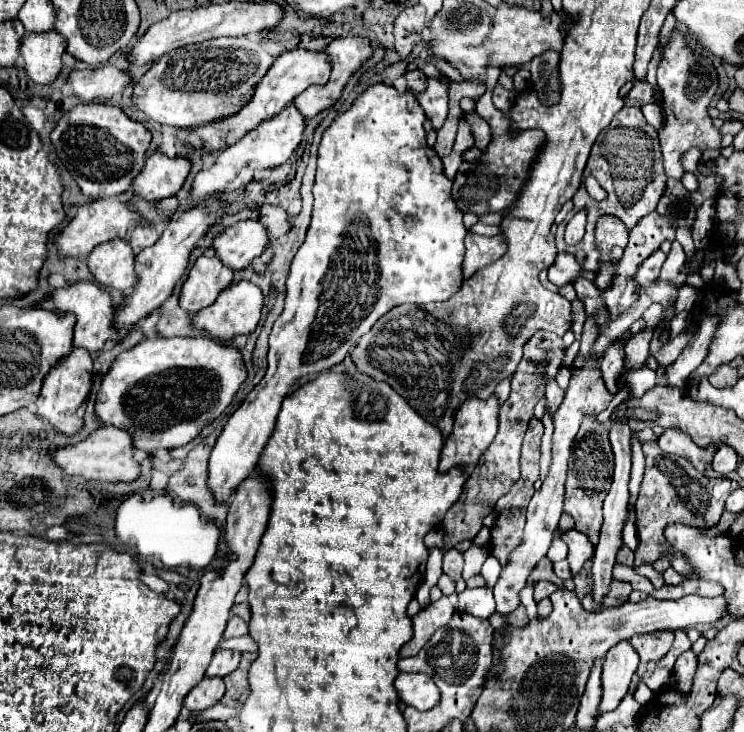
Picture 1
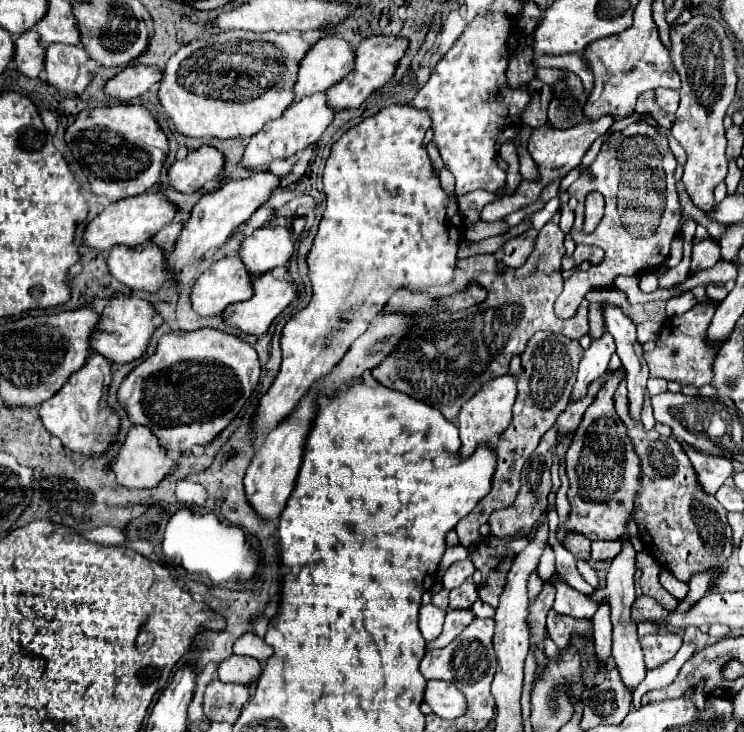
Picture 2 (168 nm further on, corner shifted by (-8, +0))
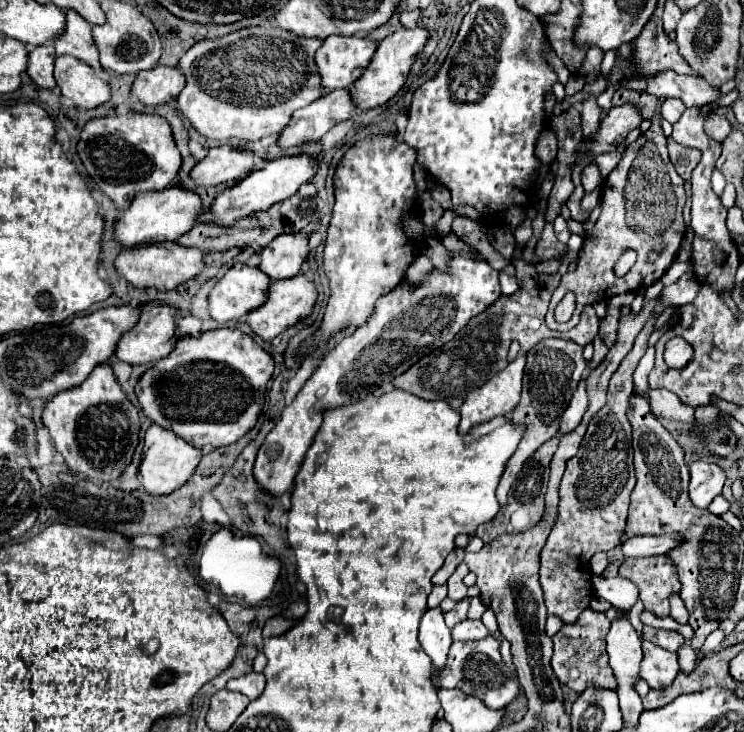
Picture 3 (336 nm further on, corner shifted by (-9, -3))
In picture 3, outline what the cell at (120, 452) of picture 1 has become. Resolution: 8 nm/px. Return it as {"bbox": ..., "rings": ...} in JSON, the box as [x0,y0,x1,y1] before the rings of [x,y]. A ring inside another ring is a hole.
{"bbox":[138,424,202,494],"rings":[[[152,424],[146,430],[144,436],[144,452],[142,452],[142,462],[138,468],[138,482],[150,492],[150,494],[170,494],[178,486],[182,486],[190,474],[196,470],[198,462],[202,458],[202,450],[190,446],[186,440],[178,438],[170,430],[162,430],[162,426]]]}

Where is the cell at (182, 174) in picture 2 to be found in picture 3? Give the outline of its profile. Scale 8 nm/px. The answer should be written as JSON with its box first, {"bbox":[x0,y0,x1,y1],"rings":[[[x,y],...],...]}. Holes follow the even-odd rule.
{"bbox":[190,144,254,186],"rings":[[[224,144],[218,148],[210,148],[206,158],[202,158],[192,170],[190,178],[196,186],[218,186],[228,180],[242,180],[254,170],[252,152],[238,152],[232,146]]]}

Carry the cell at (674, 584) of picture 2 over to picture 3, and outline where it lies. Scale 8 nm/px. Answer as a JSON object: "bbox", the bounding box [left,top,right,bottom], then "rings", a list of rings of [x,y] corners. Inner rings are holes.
{"bbox":[670,594,688,624],"rings":[[[672,594],[672,596],[670,596],[670,606],[672,606],[672,614],[670,614],[670,616],[672,616],[676,622],[686,624],[686,622],[688,622],[688,610],[686,610],[680,594],[676,594],[676,596]]]}

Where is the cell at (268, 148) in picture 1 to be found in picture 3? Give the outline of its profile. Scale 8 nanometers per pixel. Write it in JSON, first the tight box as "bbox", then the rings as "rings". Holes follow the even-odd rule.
{"bbox":[276,88,354,148],"rings":[[[346,88],[324,92],[316,102],[296,110],[290,124],[280,132],[276,144],[280,148],[292,148],[306,142],[320,140],[334,124],[350,118],[354,104]]]}

